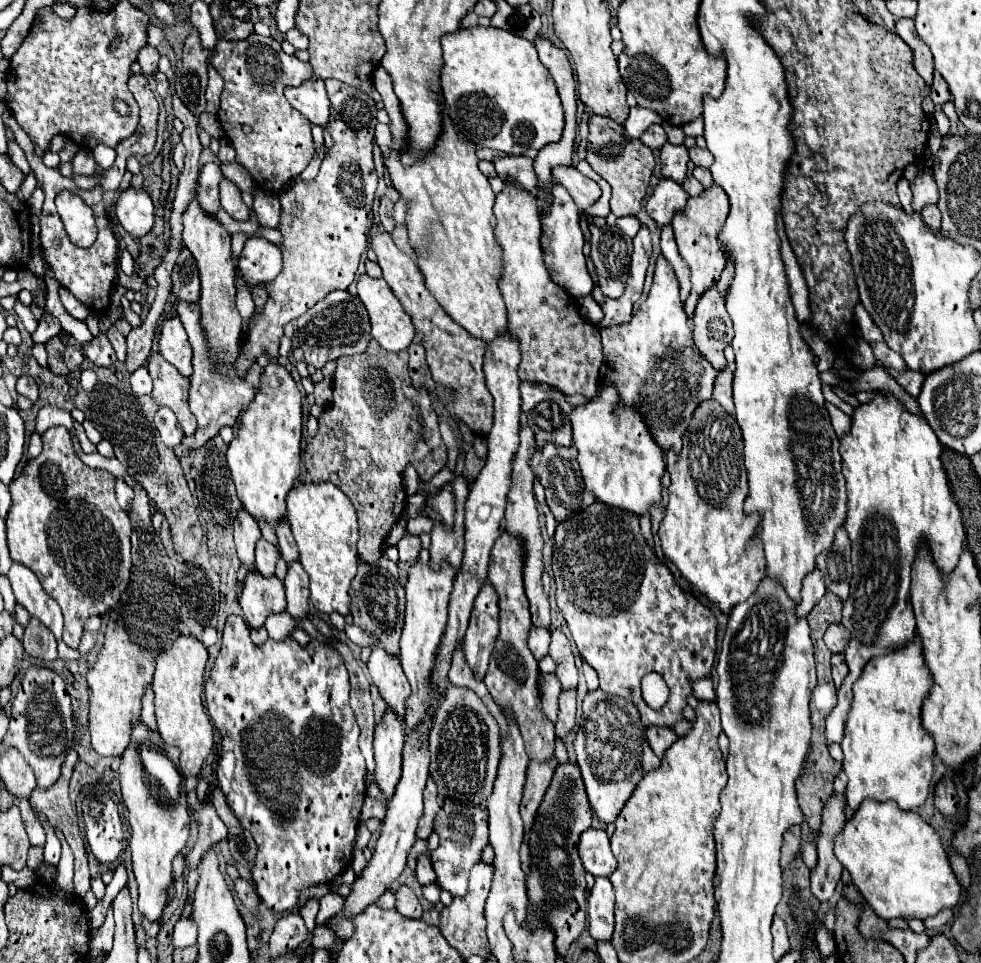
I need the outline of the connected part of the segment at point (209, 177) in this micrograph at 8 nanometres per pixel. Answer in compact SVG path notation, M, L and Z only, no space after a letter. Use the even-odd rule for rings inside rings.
M208 163L202 167L200 177L198 177L198 191L196 191L196 199L200 203L200 209L206 215L216 215L220 209L220 201L218 201L218 183L222 179L222 171L216 163Z

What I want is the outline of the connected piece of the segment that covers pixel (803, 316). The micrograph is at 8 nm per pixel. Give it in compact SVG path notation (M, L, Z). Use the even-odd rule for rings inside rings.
M776 213L776 233L780 237L780 255L786 267L786 275L788 275L788 283L790 283L790 293L792 293L792 305L796 311L796 319L800 323L808 323L808 315L810 315L810 307L808 307L808 287L806 281L802 277L802 271L798 267L798 261L792 253L792 247L788 243L788 237L784 233L784 223L780 219L780 213Z

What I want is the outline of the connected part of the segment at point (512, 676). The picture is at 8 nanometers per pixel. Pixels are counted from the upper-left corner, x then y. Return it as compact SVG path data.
M506 531L500 533L492 547L490 557L490 571L488 581L498 593L498 607L500 607L500 633L496 637L496 647L490 657L490 667L484 677L484 683L494 697L498 705L504 709L510 709L516 715L520 733L526 743L526 753L530 759L536 761L548 761L554 757L554 723L546 719L540 705L540 693L538 693L538 663L528 651L526 639L530 633L530 611L528 611L528 599L524 593L524 543Z

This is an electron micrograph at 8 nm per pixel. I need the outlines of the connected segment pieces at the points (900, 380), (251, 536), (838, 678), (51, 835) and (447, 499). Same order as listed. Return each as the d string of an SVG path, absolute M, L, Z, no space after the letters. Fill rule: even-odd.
M876 360L875 366L881 366L882 369L886 369L886 371L896 379L896 383L898 383L910 397L916 397L916 395L920 393L920 383L924 381L924 375L922 375L922 373L916 373L916 371L910 371L910 369L898 373L898 371L894 371L894 369L888 369L886 365L883 365L883 363L878 360Z
M240 509L234 521L234 543L242 561L242 567L237 574L238 581L244 581L248 571L254 571L254 545L260 537L262 533L256 519L246 509Z
M842 653L832 655L832 677L834 677L836 689L842 685L842 681L844 681L846 675L848 675L848 665L844 663L844 655Z
M37 814L45 832L46 843L44 846L44 861L50 863L50 865L58 865L60 861L60 841L55 835L55 829L49 825L46 818L42 814Z
M450 483L438 495L428 497L426 503L430 507L434 507L442 515L444 525L446 525L446 531L452 531L452 527L454 527L454 493L450 489Z

